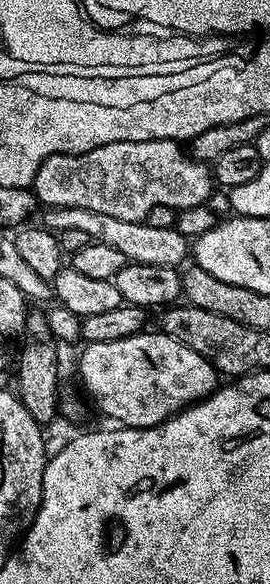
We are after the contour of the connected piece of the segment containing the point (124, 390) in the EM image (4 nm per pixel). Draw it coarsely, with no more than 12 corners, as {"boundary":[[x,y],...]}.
{"boundary":[[160,331],[88,343],[84,396],[121,427],[156,429],[219,385]]}

